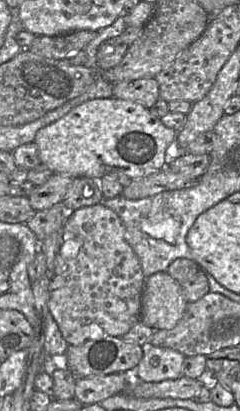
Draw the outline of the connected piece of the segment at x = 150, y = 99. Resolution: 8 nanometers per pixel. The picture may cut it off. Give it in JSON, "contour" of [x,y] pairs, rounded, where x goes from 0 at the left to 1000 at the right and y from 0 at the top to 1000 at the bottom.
{"contour":[[[642,187],[504,197],[471,207],[471,236],[538,243],[625,265],[667,238],[663,207]]]}

